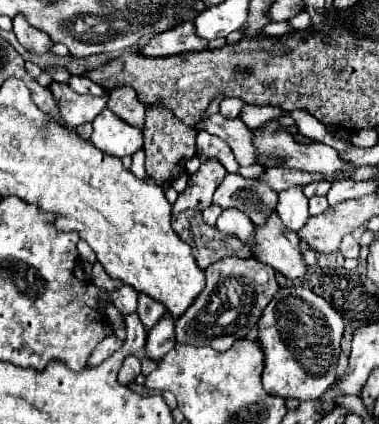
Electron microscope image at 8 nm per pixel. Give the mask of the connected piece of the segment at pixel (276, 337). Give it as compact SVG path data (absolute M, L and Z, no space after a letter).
M279 287L277 295L265 307L257 329L257 343L265 355L263 387L269 395L315 401L333 385L345 325L329 301L305 287Z

